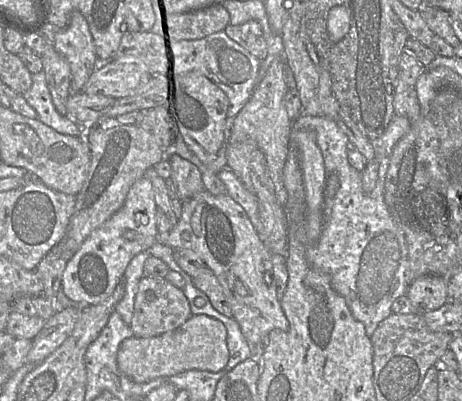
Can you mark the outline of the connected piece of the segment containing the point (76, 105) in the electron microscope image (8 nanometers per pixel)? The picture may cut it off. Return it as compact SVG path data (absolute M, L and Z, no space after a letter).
M71 93L66 104L66 117L80 126L95 125L104 110L116 100L104 95Z

